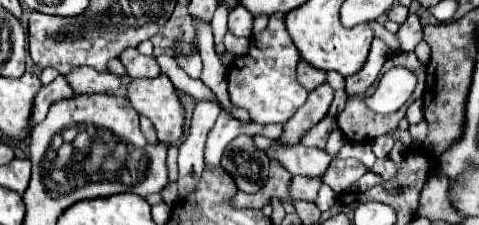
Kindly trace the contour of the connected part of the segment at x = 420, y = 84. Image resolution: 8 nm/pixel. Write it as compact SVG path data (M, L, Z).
M407 53L407 55L391 55L391 57L385 61L379 79L383 75L384 71L389 71L391 67L397 67L397 65L411 69L411 71L417 75L417 89L415 89L415 93L411 95L411 101L419 99L419 97L423 95L423 89L425 89L425 65L417 59L415 53Z

